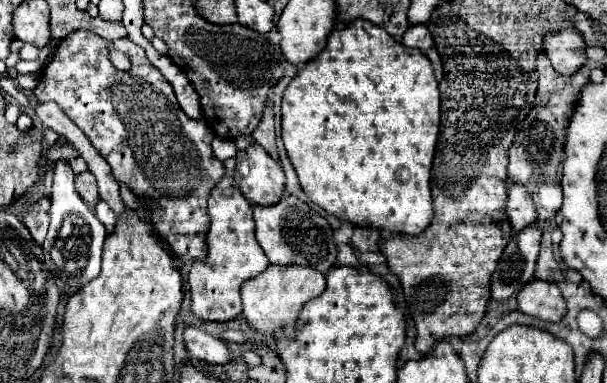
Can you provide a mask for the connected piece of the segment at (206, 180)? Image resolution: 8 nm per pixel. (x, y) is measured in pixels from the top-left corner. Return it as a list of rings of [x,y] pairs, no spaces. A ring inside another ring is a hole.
[[[75,30],[61,40],[51,62],[41,72],[41,82],[31,94],[37,98],[39,104],[59,104],[59,108],[85,132],[97,152],[103,154],[103,158],[109,162],[117,182],[127,184],[137,198],[157,200],[157,206],[161,210],[151,214],[151,220],[155,220],[155,230],[183,262],[191,264],[195,258],[203,258],[205,234],[209,226],[207,196],[213,190],[215,182],[219,182],[219,178],[225,174],[225,168],[211,150],[213,134],[207,124],[189,118],[181,110],[171,84],[147,60],[141,46],[133,44],[127,36],[119,40],[105,40],[91,30]],[[113,50],[129,56],[129,70],[117,70],[113,66],[113,62],[109,60],[109,52]]]

